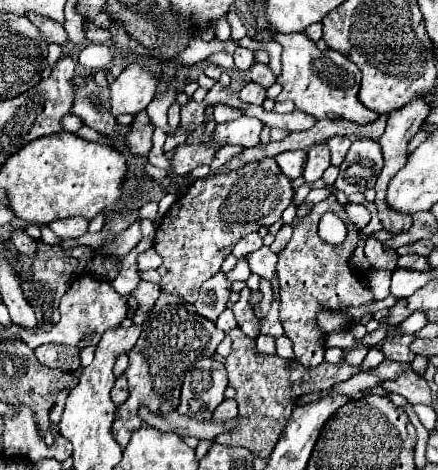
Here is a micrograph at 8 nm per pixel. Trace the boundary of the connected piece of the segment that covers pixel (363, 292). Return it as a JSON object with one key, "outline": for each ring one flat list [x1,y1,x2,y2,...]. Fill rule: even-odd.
{"outline":[[330,194,326,200,318,202,308,216,294,218,292,228,294,228,294,234,286,244,286,248,278,254,278,266,276,266,278,278,280,278,280,294,282,294,280,322,282,322,282,328,286,330,286,336,294,342,296,358,306,366,318,366,320,362,324,362,324,352,326,352,324,332,316,324,318,310,326,308,326,310,346,312,350,306,352,308,366,306,366,304,372,304,376,298,368,282,364,282,350,266,350,258,358,246,358,228,348,220,344,206,338,204,336,196],[328,210,334,212,338,218,342,218,348,230,346,240,338,246,326,244,318,236,318,222,322,214]]}

